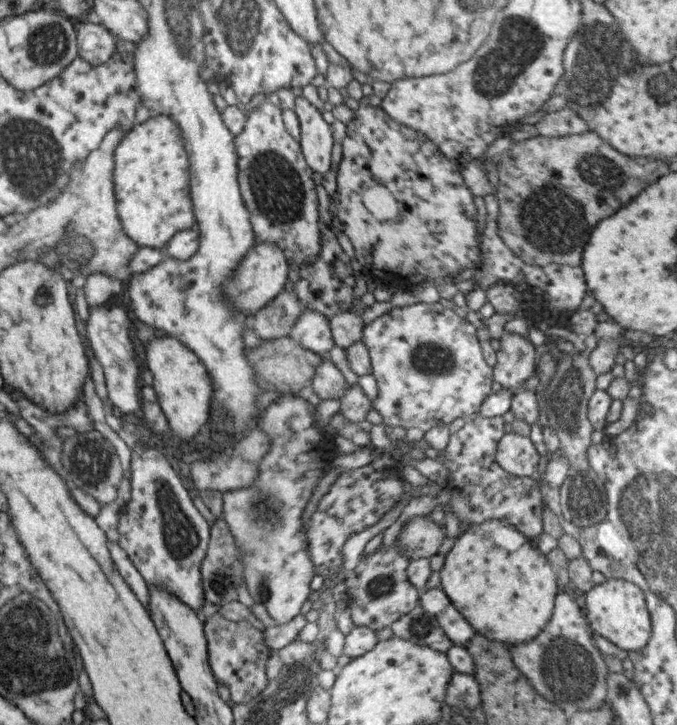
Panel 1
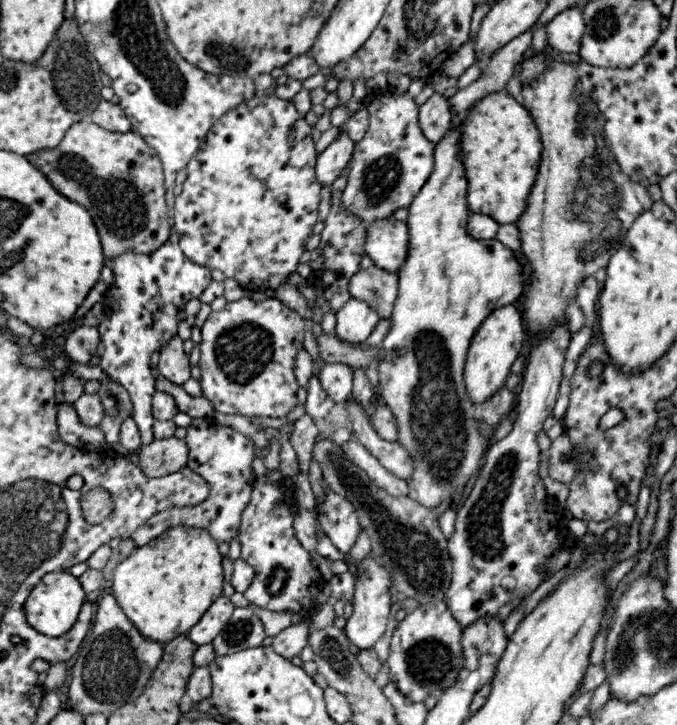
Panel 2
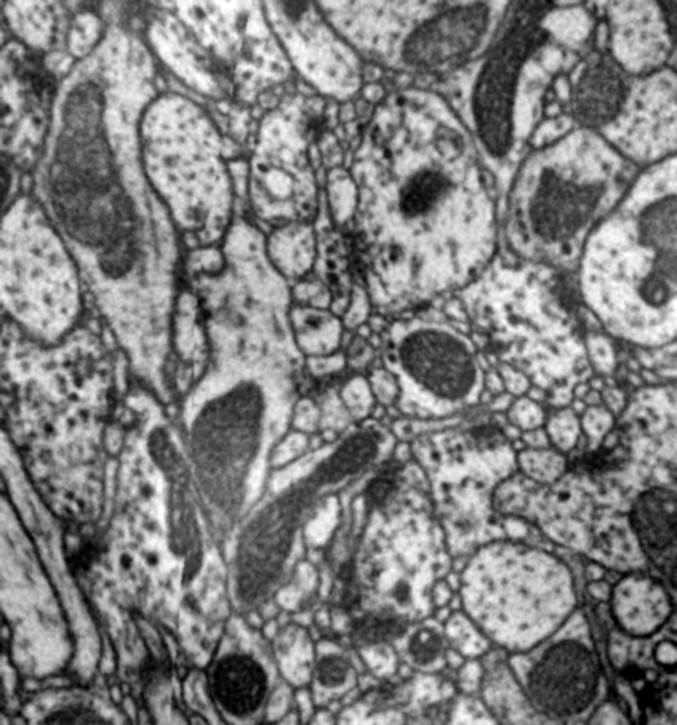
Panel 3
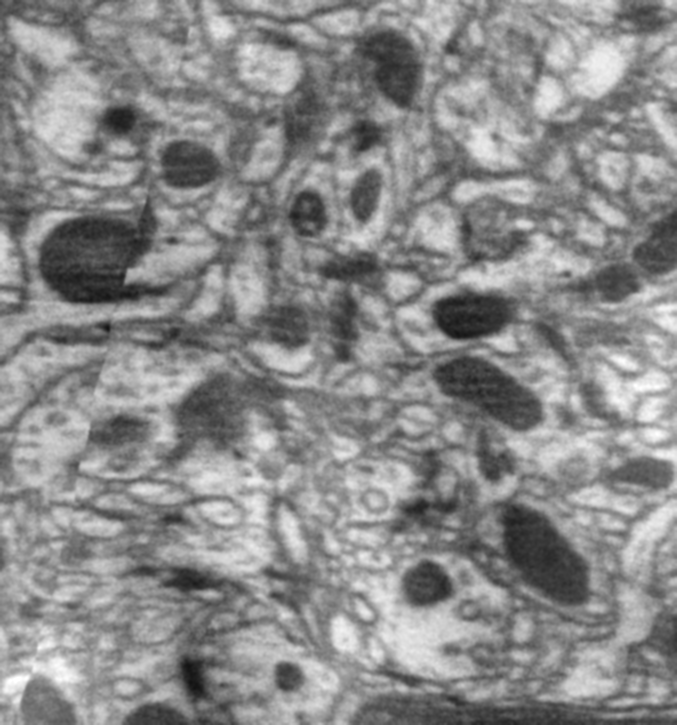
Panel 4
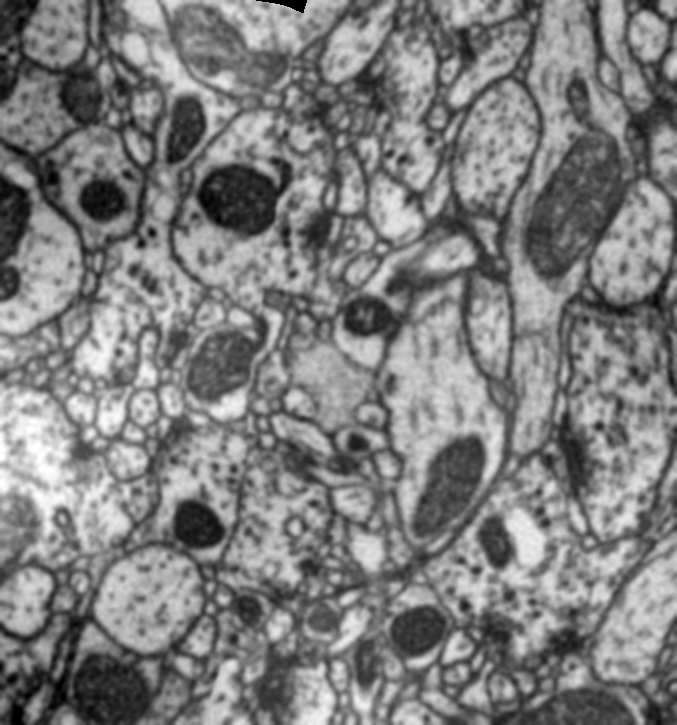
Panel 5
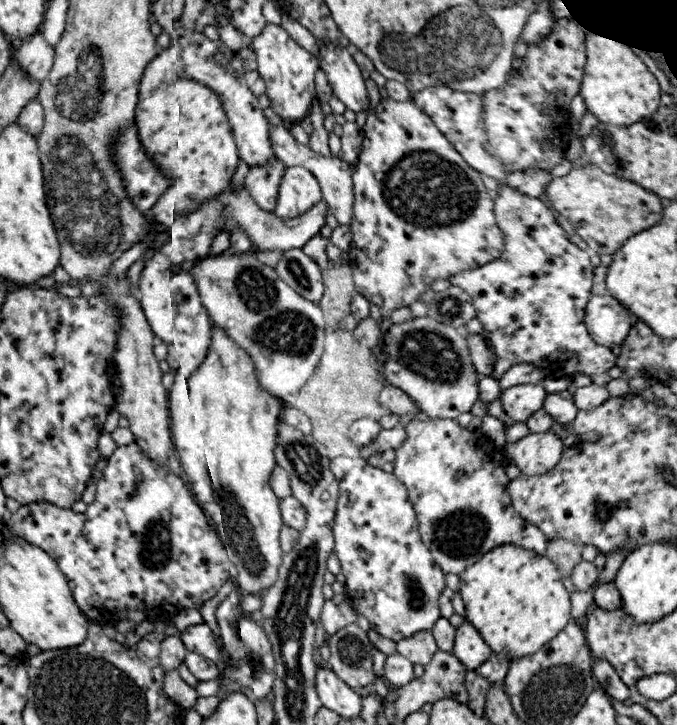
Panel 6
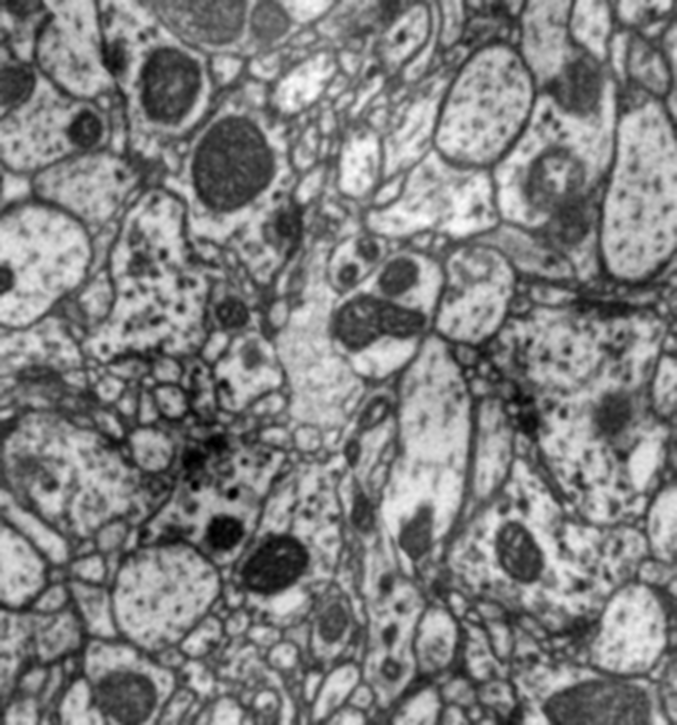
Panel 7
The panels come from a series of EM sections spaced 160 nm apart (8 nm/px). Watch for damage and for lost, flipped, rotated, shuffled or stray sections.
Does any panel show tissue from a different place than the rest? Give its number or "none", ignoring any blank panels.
4

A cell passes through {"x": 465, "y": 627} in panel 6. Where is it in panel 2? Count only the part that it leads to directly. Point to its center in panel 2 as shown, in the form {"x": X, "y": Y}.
{"x": 219, "y": 611}

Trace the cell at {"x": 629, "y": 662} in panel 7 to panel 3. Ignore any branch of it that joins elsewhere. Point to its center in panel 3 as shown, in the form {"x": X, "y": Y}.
{"x": 3, "y": 552}

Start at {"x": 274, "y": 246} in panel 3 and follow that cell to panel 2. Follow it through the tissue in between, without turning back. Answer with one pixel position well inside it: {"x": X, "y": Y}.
{"x": 387, "y": 241}

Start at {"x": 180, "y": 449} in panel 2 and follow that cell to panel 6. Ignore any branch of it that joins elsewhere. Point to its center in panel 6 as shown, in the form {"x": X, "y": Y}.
{"x": 539, "y": 452}

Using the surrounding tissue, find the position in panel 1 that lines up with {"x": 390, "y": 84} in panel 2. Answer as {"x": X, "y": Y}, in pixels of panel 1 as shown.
{"x": 271, "y": 83}

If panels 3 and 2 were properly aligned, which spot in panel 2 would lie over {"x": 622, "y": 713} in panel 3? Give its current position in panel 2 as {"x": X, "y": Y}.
{"x": 60, "y": 707}

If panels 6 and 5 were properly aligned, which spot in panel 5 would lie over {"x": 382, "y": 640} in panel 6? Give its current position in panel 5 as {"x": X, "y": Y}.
{"x": 287, "y": 601}

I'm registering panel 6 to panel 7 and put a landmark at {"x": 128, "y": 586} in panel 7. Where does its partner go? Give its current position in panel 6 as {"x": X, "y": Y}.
{"x": 548, "y": 586}

